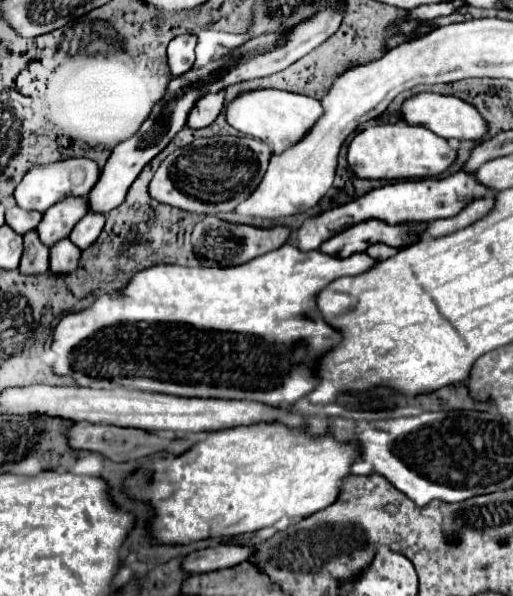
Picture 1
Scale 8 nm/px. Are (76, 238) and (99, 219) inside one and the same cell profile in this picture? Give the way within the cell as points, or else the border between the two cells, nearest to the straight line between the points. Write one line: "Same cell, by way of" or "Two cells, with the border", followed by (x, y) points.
Same cell, by way of (88, 235)

